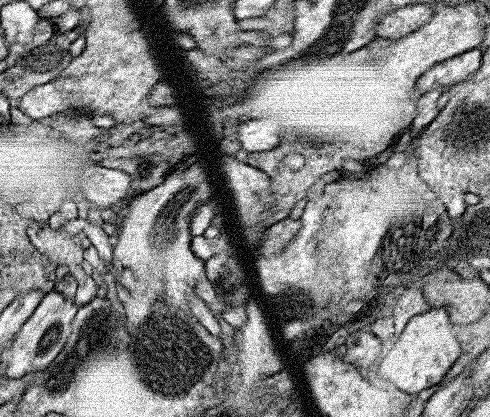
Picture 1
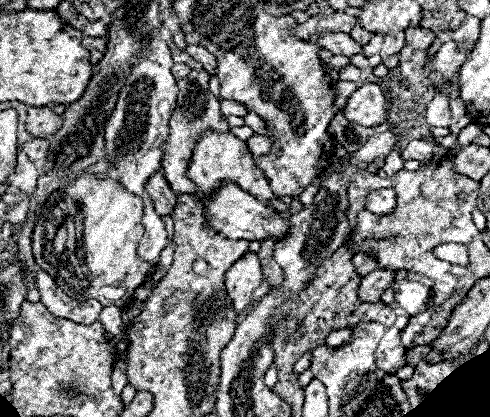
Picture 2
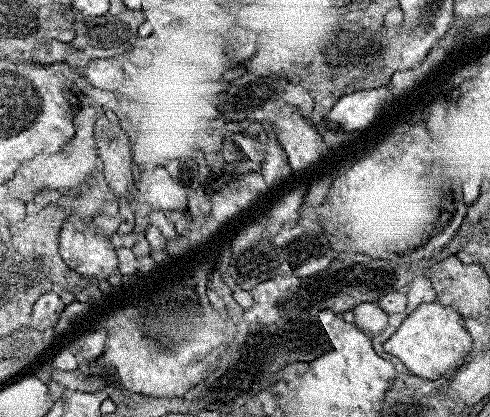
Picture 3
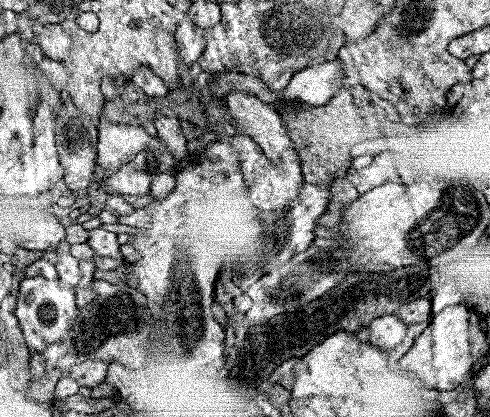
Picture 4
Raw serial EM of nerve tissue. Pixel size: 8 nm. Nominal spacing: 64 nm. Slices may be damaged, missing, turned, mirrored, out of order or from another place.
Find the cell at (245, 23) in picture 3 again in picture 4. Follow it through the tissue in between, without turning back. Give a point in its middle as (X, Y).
(205, 14)

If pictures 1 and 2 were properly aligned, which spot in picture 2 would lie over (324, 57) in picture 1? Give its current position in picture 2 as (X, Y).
(238, 378)

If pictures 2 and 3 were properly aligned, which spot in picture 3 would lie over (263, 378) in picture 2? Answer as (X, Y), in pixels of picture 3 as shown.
(397, 18)

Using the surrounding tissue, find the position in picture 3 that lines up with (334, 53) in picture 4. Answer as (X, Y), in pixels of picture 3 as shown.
(388, 77)

